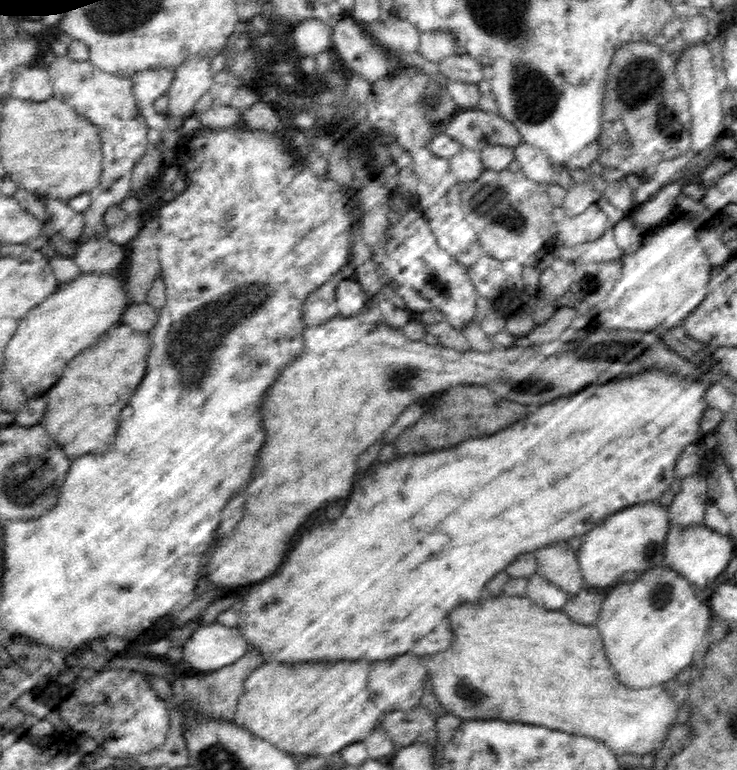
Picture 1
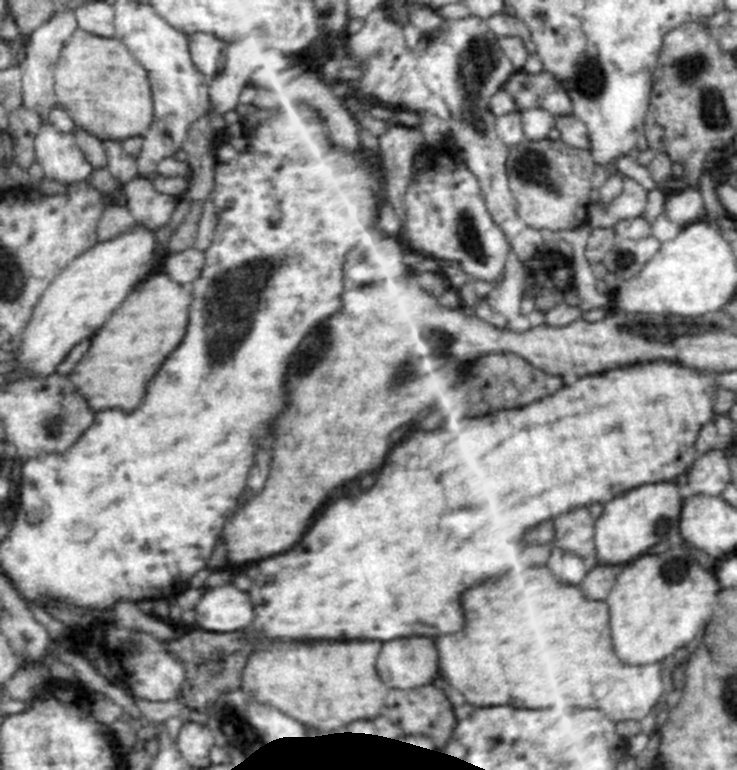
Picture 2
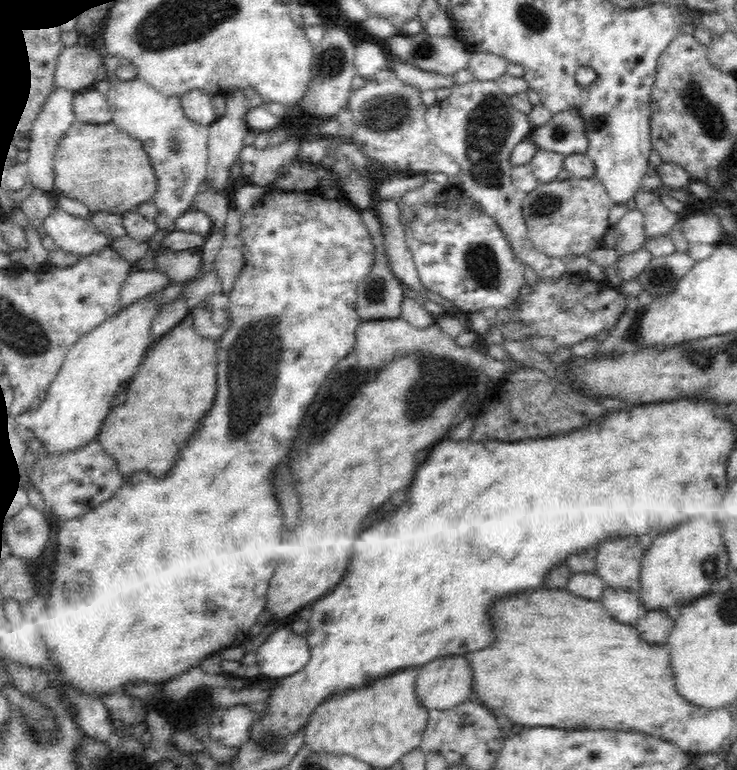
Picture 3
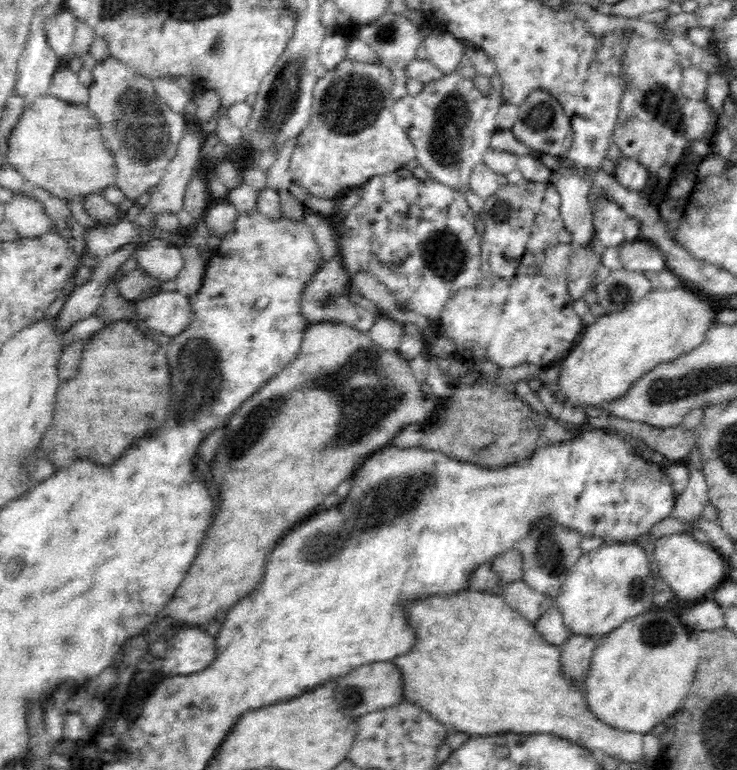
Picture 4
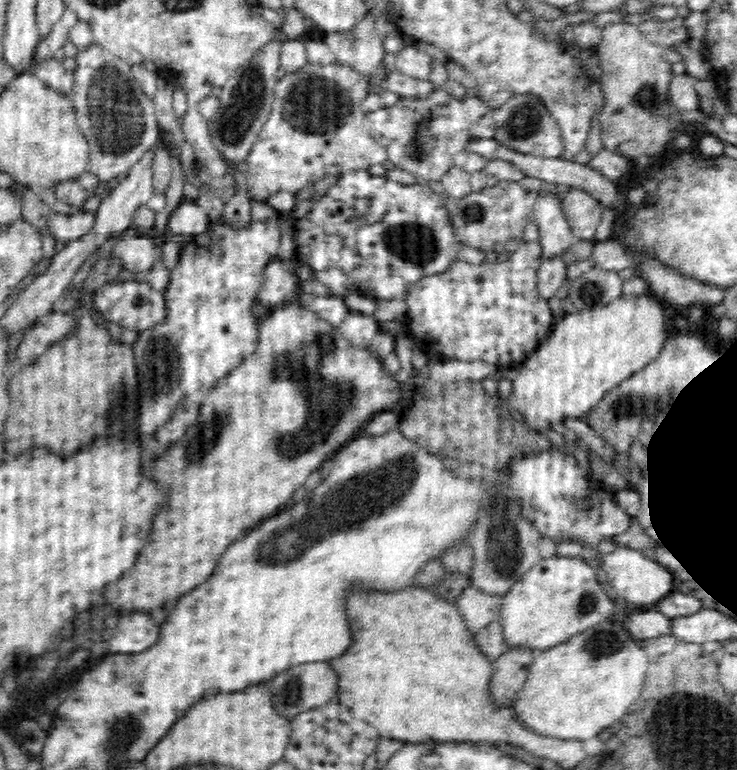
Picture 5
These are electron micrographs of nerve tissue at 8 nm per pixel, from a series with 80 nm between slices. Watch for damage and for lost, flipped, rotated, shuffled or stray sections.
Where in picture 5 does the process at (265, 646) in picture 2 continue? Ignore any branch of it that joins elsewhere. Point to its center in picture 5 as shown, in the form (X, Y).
(245, 731)

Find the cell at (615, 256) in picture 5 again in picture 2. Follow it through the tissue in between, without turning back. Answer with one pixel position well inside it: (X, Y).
(684, 209)

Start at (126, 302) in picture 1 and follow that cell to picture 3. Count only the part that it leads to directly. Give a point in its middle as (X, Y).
(72, 417)

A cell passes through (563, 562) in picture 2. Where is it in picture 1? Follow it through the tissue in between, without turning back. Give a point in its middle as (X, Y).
(550, 597)

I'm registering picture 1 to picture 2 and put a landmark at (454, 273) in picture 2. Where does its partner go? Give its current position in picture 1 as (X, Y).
(417, 307)

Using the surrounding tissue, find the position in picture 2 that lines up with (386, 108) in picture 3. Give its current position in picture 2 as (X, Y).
(375, 48)

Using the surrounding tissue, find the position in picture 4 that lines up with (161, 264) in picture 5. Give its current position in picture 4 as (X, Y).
(196, 272)

